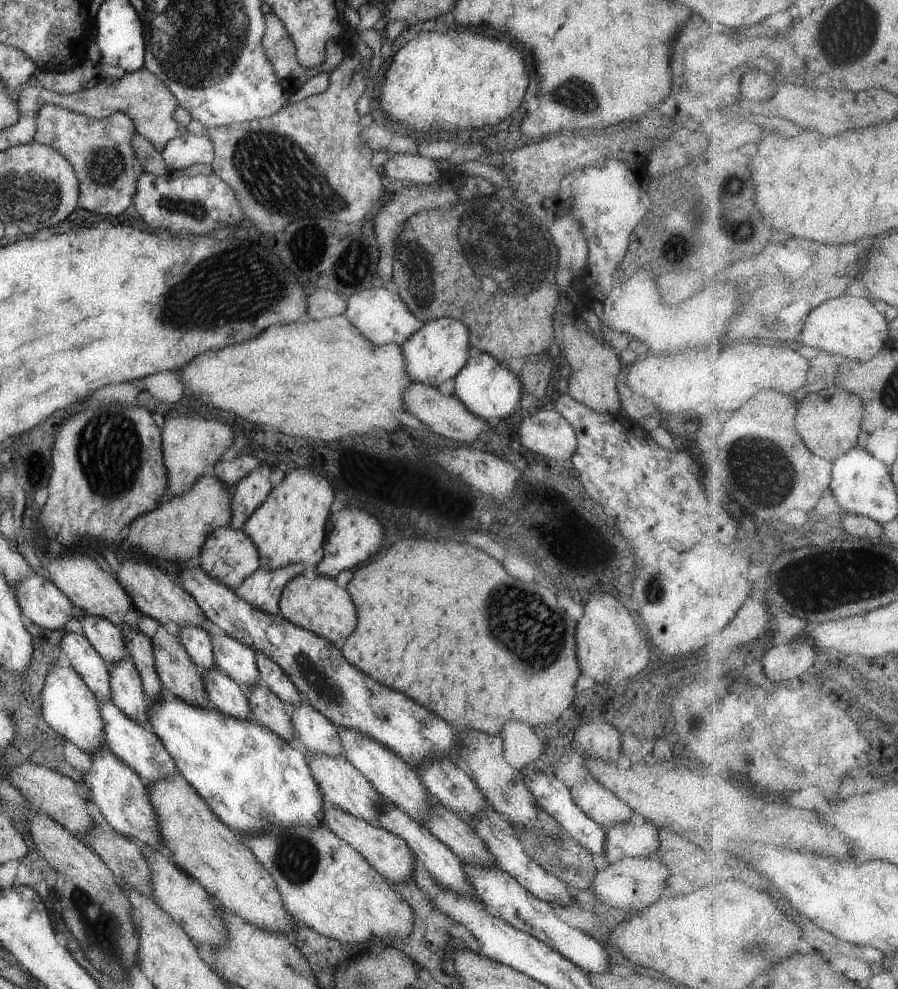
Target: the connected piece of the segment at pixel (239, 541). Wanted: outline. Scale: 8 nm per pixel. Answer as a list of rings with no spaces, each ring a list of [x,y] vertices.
[[[229,526],[213,529],[203,541],[198,555],[201,570],[233,592],[248,574],[259,567],[257,549],[253,541],[241,529],[233,530]]]

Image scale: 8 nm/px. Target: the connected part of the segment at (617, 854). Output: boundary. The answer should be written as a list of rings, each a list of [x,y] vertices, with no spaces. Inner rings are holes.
[[[618,822],[605,827],[605,854],[601,863],[613,864],[627,857],[655,857],[659,840],[651,822]]]

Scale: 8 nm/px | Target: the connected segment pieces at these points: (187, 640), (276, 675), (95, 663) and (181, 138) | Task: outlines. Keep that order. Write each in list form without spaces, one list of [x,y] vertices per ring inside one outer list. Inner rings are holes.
[[[181,627],[178,640],[182,642],[187,654],[201,671],[217,668],[212,653],[211,634],[201,627]]]
[[[255,652],[259,683],[272,690],[288,707],[298,707],[306,701],[278,664],[262,652]]]
[[[68,633],[61,638],[60,649],[69,659],[69,664],[72,669],[79,674],[83,682],[91,689],[95,698],[99,703],[110,701],[110,667],[109,665],[95,652],[95,649],[89,644],[89,641],[82,635]]]
[[[185,132],[167,142],[160,155],[171,171],[178,171],[192,164],[210,164],[214,148],[207,135]]]

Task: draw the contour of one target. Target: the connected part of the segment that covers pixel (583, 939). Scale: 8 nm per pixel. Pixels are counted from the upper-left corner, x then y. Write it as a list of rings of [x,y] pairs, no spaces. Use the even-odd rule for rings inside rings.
[[[463,864],[462,867],[470,880],[475,896],[487,910],[501,917],[515,930],[530,934],[544,942],[549,948],[556,950],[561,956],[587,973],[609,972],[609,958],[603,946],[581,929],[568,926],[564,920],[559,919],[547,901],[533,896],[526,888],[517,884],[514,878],[499,868],[487,869],[486,867]]]

